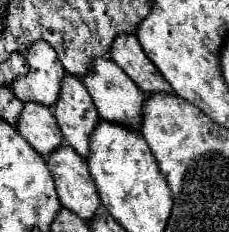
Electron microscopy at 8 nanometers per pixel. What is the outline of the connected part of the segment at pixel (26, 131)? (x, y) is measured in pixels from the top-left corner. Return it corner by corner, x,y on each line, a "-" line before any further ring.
25,103
17,121
17,131
39,155
49,155
63,143
61,129
53,117
51,107
41,103

